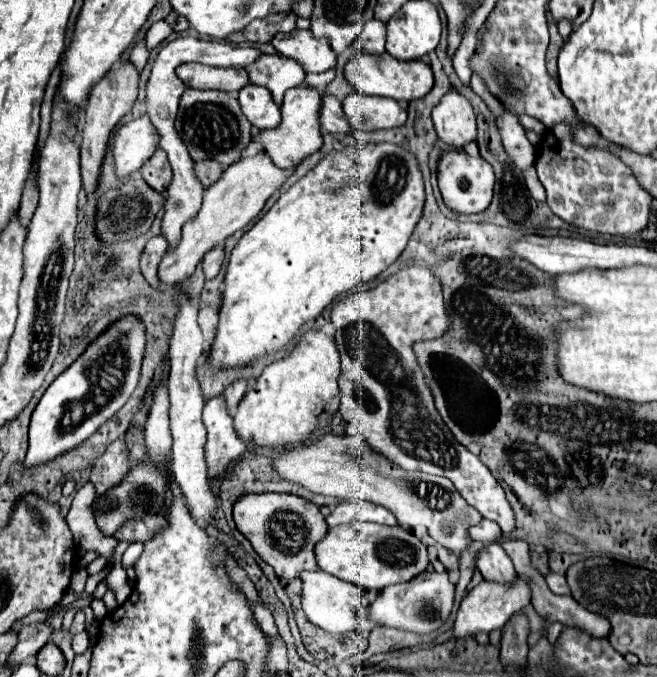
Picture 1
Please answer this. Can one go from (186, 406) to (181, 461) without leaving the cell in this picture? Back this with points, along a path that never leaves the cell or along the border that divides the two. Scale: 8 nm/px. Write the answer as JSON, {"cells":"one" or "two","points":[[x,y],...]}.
{"cells":"one","points":[[182,434]]}

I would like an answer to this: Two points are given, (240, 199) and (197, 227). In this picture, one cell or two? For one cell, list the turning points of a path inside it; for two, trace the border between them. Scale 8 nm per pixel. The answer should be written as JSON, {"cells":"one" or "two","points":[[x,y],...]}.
{"cells":"one","points":[[215,207]]}

